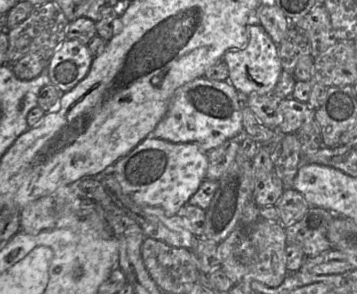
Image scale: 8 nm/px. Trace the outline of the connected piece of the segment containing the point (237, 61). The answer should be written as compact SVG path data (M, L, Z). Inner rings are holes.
M260 23L248 25L248 44L237 50L227 51L222 61L229 70L228 82L242 97L250 94L272 94L283 72L279 58L279 46L276 45Z

